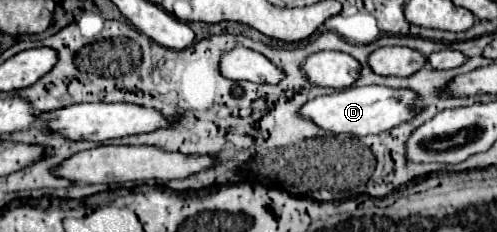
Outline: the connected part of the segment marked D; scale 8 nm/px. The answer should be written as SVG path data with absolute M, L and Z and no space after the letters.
M353 86L343 92L335 92L329 96L319 96L309 102L305 102L299 108L299 116L311 120L321 130L331 134L355 134L355 136L367 136L367 134L379 134L385 132L413 116L411 110L413 94L407 90L393 90L383 86Z

